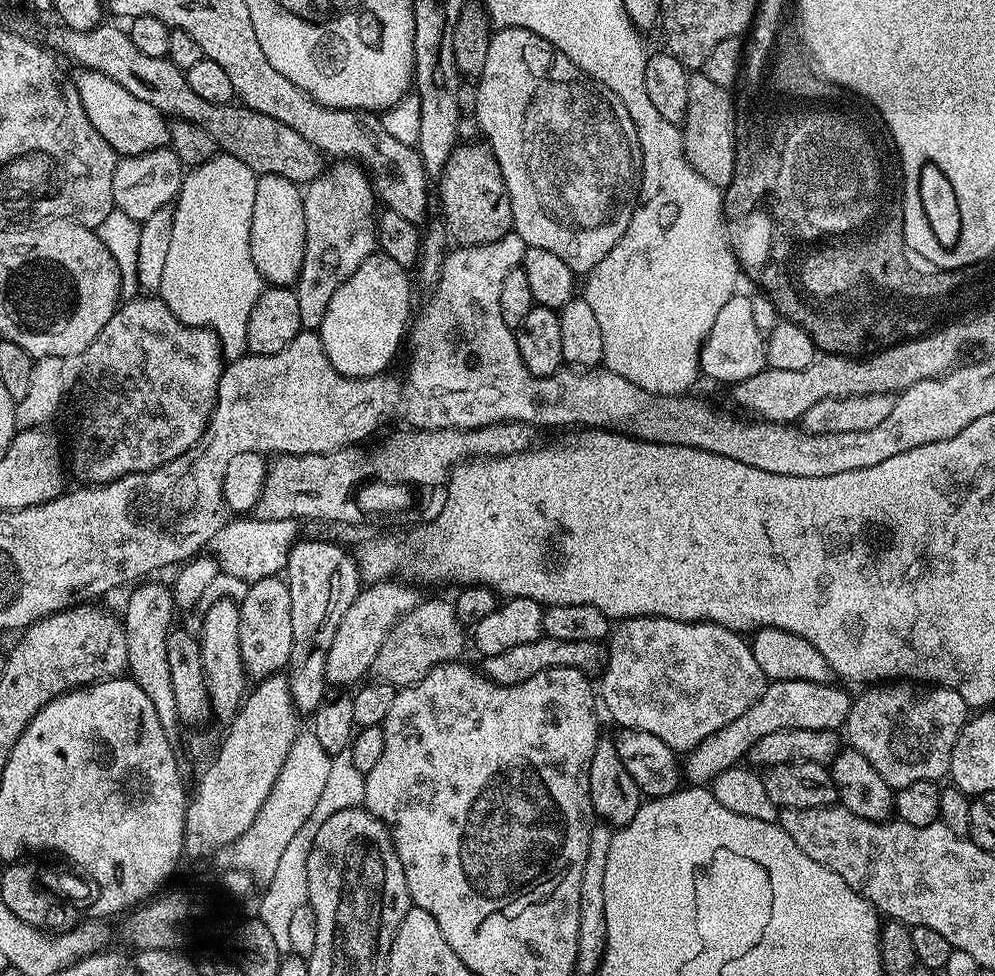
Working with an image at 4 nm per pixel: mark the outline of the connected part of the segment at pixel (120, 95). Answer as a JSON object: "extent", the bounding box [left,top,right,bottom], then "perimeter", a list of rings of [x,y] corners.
{"extent":[75,70,169,157],"perimeter":[[[91,70],[81,71],[75,77],[76,89],[82,98],[82,110],[86,110],[86,118],[94,125],[94,130],[110,142],[117,157],[137,156],[150,150],[169,147],[169,121],[161,112],[154,110],[150,102],[142,102],[142,98],[134,98],[130,90],[118,86],[114,78],[106,78],[106,74]]]}

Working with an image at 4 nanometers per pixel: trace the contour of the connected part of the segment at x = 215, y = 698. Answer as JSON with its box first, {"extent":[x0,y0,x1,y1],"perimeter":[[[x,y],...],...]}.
{"extent":[198,600,246,722],"perimeter":[[[215,600],[207,605],[206,611],[208,613],[205,614],[204,621],[200,624],[200,632],[198,631],[204,681],[208,687],[208,698],[212,704],[215,719],[228,722],[236,715],[246,695],[246,687],[244,688],[246,673],[238,638],[240,605],[235,600]]]}

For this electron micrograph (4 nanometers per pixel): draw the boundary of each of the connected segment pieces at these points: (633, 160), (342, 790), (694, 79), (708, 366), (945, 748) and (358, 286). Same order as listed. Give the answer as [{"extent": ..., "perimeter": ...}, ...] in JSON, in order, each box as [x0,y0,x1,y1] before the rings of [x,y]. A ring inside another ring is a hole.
[{"extent":[475,28,642,274],"perimeter":[[[497,28],[488,37],[486,50],[486,66],[482,66],[482,74],[475,85],[477,92],[476,120],[479,124],[479,135],[486,138],[486,143],[492,149],[494,158],[502,170],[502,178],[506,182],[506,190],[512,207],[512,227],[523,238],[527,247],[550,250],[557,257],[562,258],[566,265],[576,274],[591,272],[610,250],[626,234],[626,226],[630,224],[632,209],[638,203],[640,194],[640,171],[642,158],[638,146],[638,130],[634,130],[634,122],[630,122],[630,114],[626,114],[626,106],[606,86],[602,86],[594,78],[587,76],[581,68],[574,66],[566,54],[562,54],[550,42],[546,42],[538,34],[525,28]]]},{"extent":[256,748,365,953],"perimeter":[[[347,748],[344,751],[340,751],[336,756],[331,757],[327,783],[325,783],[325,788],[316,803],[316,807],[314,807],[312,814],[308,816],[308,820],[302,824],[302,827],[298,829],[296,835],[288,843],[284,852],[282,852],[274,876],[263,889],[265,892],[260,900],[256,916],[266,926],[266,930],[273,935],[273,941],[277,943],[280,953],[291,953],[289,927],[292,915],[295,915],[295,911],[299,907],[308,903],[309,875],[306,874],[306,862],[309,861],[315,835],[319,833],[319,829],[331,815],[338,814],[341,810],[357,808],[363,805],[364,798],[365,775],[355,767],[352,752],[350,748]]]},{"extent":[682,70,738,190],"perimeter":[[[696,70],[689,75],[690,102],[686,106],[686,118],[682,125],[684,134],[684,153],[686,162],[694,166],[706,182],[721,190],[728,187],[728,183],[734,178],[732,147],[736,145],[738,133],[736,121],[738,108],[732,105],[732,92],[729,89],[717,86],[710,82],[703,71]]]},{"extent":[700,294,766,386],"perimeter":[[[733,294],[718,310],[718,318],[714,318],[714,326],[710,326],[710,334],[700,347],[700,370],[706,377],[717,380],[720,384],[731,386],[740,384],[746,378],[754,378],[766,367],[764,358],[765,336],[758,334],[758,326],[754,322],[754,314],[750,311],[752,296]]]},{"extent":[846,682,970,790],"perimeter":[[[880,682],[868,686],[859,697],[853,699],[852,709],[846,725],[846,740],[851,747],[870,761],[870,766],[882,774],[882,778],[893,790],[910,786],[910,782],[923,780],[943,781],[948,776],[950,754],[954,742],[970,719],[968,704],[953,688],[937,688],[923,682]]]},{"extent":[318,254,412,380],"perimeter":[[[373,254],[366,258],[366,262],[362,262],[362,266],[358,266],[358,270],[354,270],[354,274],[350,274],[350,278],[346,278],[346,282],[342,282],[342,286],[338,286],[338,290],[334,293],[334,298],[330,298],[330,306],[326,306],[326,318],[322,318],[322,326],[318,329],[320,337],[320,345],[324,347],[326,358],[330,358],[330,366],[334,366],[334,370],[338,370],[340,376],[349,376],[351,380],[354,378],[370,378],[371,376],[379,376],[387,373],[388,368],[392,364],[392,359],[396,356],[396,351],[400,348],[400,343],[405,343],[406,333],[410,328],[410,315],[408,311],[412,308],[412,284],[408,281],[409,273],[402,266],[398,266],[398,262],[394,262],[394,258],[383,254]]]}]

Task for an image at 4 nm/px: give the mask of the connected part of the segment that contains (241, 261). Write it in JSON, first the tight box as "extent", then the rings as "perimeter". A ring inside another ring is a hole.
{"extent":[160,154,266,362],"perimeter":[[[217,154],[206,162],[189,167],[184,173],[180,193],[176,196],[172,217],[174,231],[170,237],[170,251],[166,254],[166,266],[162,269],[160,299],[170,306],[174,318],[191,328],[208,328],[220,339],[225,361],[231,362],[248,352],[246,326],[250,322],[250,310],[258,302],[266,283],[254,266],[250,250],[251,218],[254,213],[256,173],[238,162],[238,158]]]}

